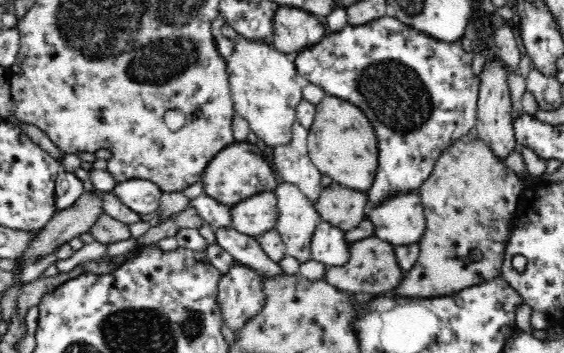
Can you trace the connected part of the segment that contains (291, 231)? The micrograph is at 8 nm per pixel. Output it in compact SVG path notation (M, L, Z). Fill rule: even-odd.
M282 182L273 192L277 196L278 209L275 228L285 242L286 255L290 255L300 263L311 261L310 241L315 228L323 221L322 217L315 209L314 203L305 197L305 194L295 184Z

